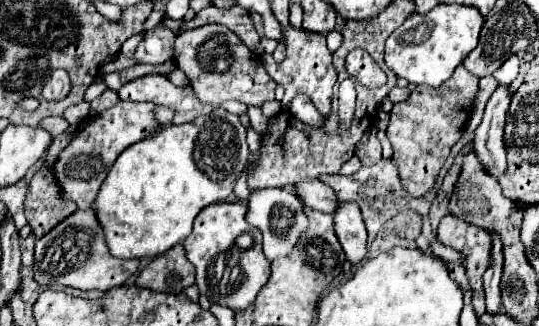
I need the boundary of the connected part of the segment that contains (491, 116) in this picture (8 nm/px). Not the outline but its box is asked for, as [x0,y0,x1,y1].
[473,85,511,179]

